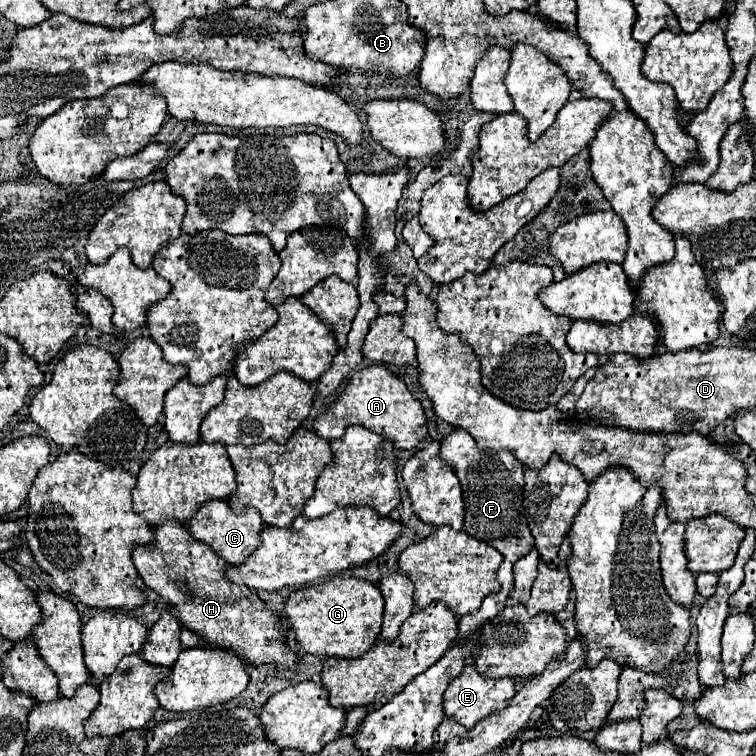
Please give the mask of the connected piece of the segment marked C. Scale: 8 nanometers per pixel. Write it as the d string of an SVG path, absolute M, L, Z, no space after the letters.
M207 500L197 508L193 518L189 520L189 532L193 538L205 542L215 550L217 556L221 556L227 564L239 564L245 560L251 552L255 552L259 540L257 532L263 528L263 520L255 508L243 508L239 514L231 510L231 506L225 500Z

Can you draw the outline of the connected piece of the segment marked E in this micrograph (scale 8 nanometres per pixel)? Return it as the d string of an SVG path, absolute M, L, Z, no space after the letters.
M467 664L461 672L461 676L457 676L445 690L445 714L451 716L453 720L457 720L459 724L463 724L465 728L473 728L473 724L477 720L481 720L481 716L487 716L487 712L495 712L497 708L505 708L505 704L509 704L509 700L515 696L515 680L513 678L483 678L473 664Z

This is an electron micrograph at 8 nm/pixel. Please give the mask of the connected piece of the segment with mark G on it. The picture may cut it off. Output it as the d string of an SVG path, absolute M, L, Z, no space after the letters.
M333 576L319 586L305 586L291 592L285 602L285 618L291 630L295 630L303 652L315 656L357 658L379 638L383 622L383 596L369 580Z

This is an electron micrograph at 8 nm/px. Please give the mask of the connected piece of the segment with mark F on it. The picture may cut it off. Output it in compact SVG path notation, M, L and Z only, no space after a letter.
M457 428L441 442L441 454L439 454L457 474L461 488L463 488L463 500L465 500L465 526L463 530L479 538L493 548L497 548L503 554L503 564L497 570L497 580L501 584L501 592L491 594L483 600L479 612L461 616L459 620L459 632L455 636L455 644L461 644L463 640L469 640L485 620L497 616L501 608L505 608L509 600L509 592L513 590L513 564L529 554L529 550L535 548L535 538L531 536L531 530L527 526L527 518L523 512L523 464L507 450L479 450L475 440L469 436L469 432Z

